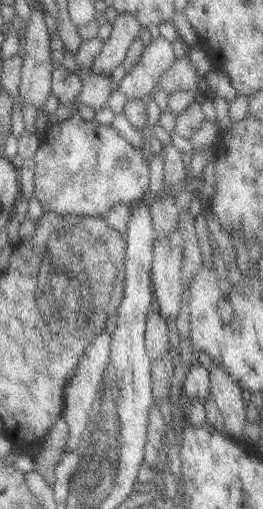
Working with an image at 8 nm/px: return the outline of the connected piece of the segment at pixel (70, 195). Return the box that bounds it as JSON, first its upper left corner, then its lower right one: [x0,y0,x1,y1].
[33,111,148,217]

